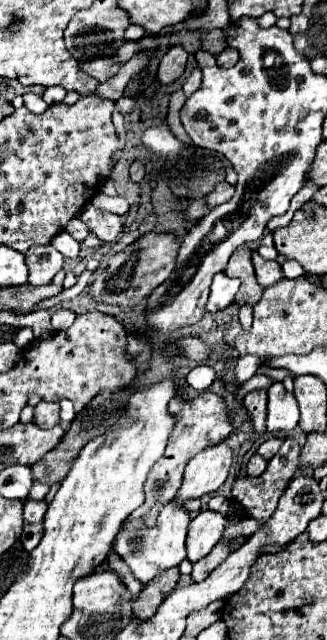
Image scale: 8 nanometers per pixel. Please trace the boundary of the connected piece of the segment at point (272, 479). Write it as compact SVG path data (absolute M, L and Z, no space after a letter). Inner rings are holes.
M282 446L280 452L274 458L270 458L268 468L266 468L266 472L262 476L237 478L236 482L232 484L232 498L238 500L242 504L242 508L248 512L248 516L254 518L254 520L258 520L260 526L264 526L266 520L274 514L278 498L286 490L288 482L294 478L296 470L298 470L300 452L302 452L302 446Z

